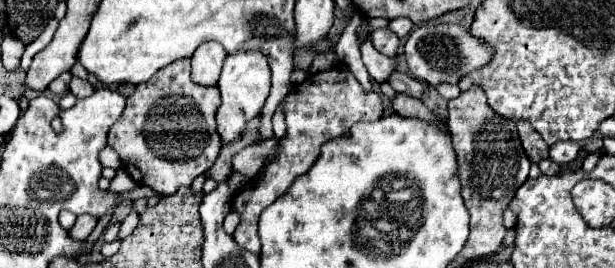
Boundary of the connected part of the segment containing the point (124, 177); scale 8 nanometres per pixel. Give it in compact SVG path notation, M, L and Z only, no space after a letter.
M121 167L117 170L115 177L111 180L109 190L113 188L135 188L137 183Z

